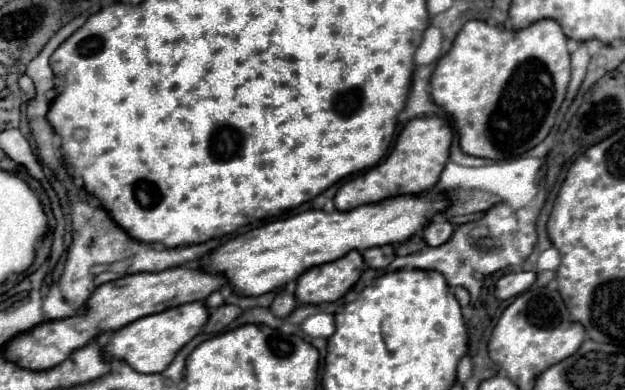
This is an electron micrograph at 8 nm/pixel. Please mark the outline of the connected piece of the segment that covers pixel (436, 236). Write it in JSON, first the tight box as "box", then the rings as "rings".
{"box":[422,217,454,247],"rings":[[[434,217],[434,219],[422,229],[424,241],[426,241],[428,247],[438,247],[438,245],[446,243],[446,241],[450,239],[452,231],[454,231],[454,225],[448,223],[446,219],[438,219],[438,217]]]}

